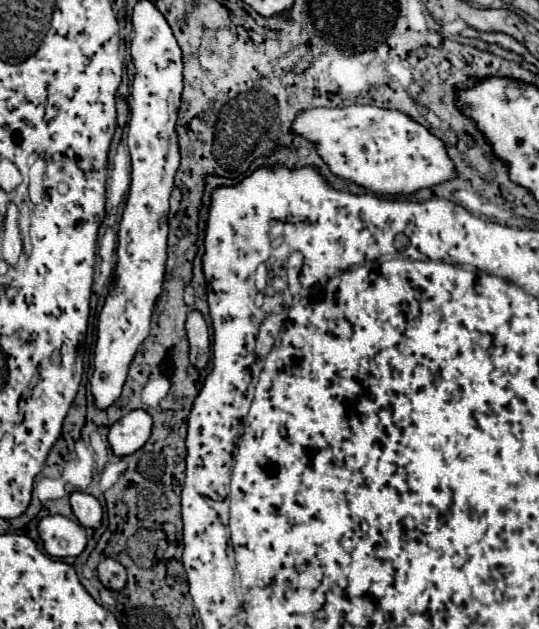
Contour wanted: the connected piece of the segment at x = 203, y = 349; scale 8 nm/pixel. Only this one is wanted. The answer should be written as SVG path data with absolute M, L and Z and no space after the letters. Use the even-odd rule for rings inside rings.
M192 309L186 319L186 335L190 341L190 361L196 369L204 369L210 359L210 337L208 327L200 311Z

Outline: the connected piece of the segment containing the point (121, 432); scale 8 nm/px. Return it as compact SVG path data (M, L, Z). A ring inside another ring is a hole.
M142 409L130 411L110 427L108 443L112 447L112 453L116 457L132 455L148 441L150 429L152 429L152 417L146 411Z

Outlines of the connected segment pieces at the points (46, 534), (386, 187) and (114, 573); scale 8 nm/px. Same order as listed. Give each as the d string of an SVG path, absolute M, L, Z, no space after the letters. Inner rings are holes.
M62 515L44 517L38 523L38 533L44 541L46 553L56 559L80 555L86 547L84 527Z
M350 105L342 109L310 109L298 113L294 127L296 133L302 133L306 139L316 143L320 157L328 163L330 171L340 179L352 179L354 183L368 187L384 195L410 195L418 189L432 187L436 183L454 179L454 165L446 155L446 149L440 139L436 139L426 127L412 121L408 115L380 109L374 105Z
M116 559L100 561L100 565L98 565L98 579L104 583L104 587L120 591L126 585L126 569Z

